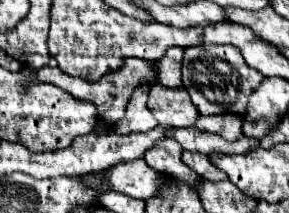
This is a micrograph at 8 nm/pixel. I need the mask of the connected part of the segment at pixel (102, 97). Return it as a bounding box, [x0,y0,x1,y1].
[37,58,157,128]

